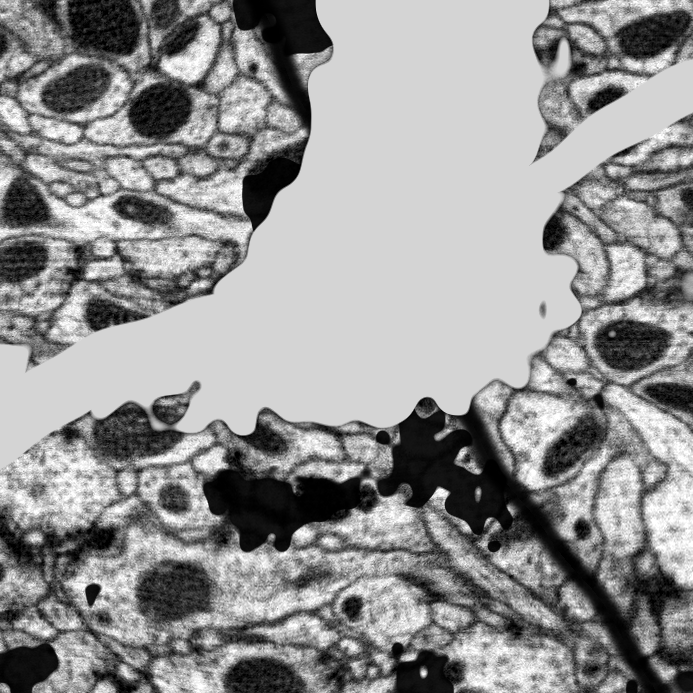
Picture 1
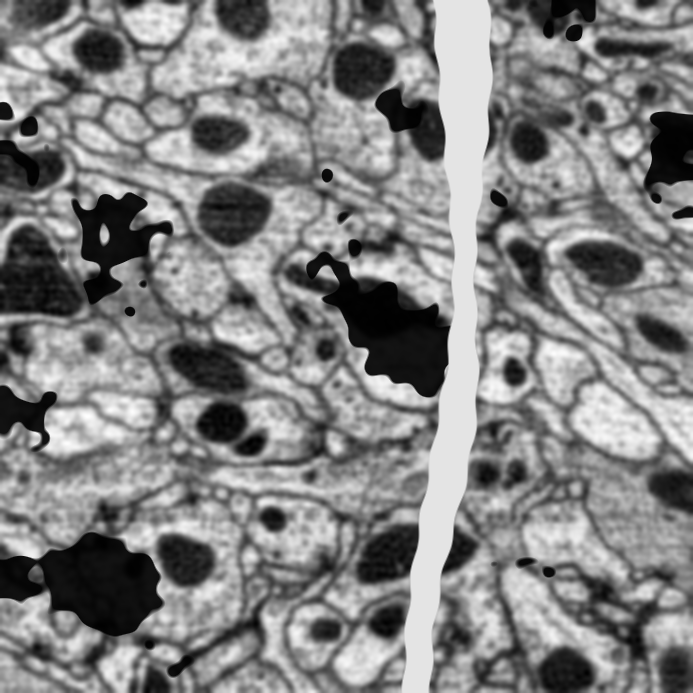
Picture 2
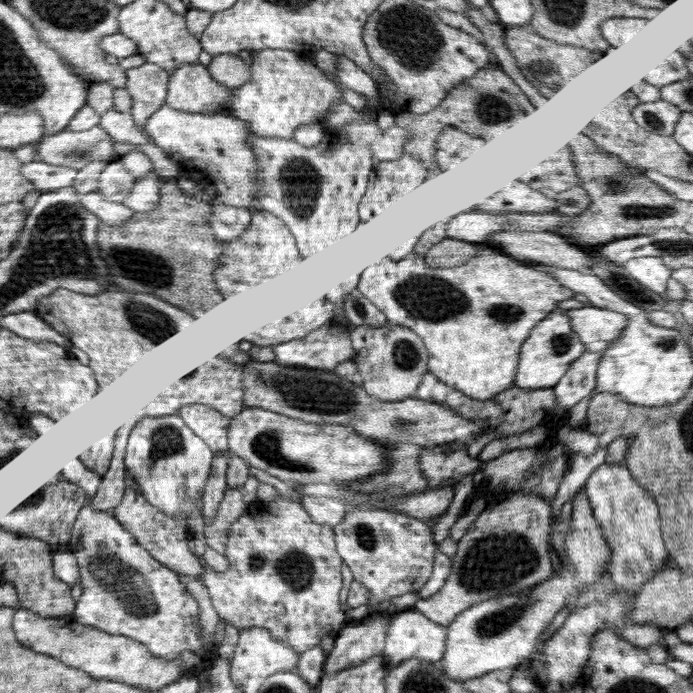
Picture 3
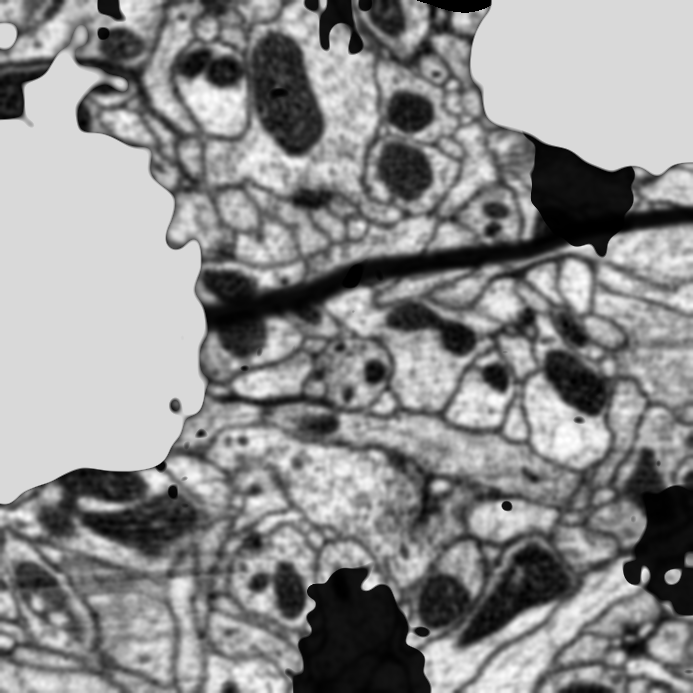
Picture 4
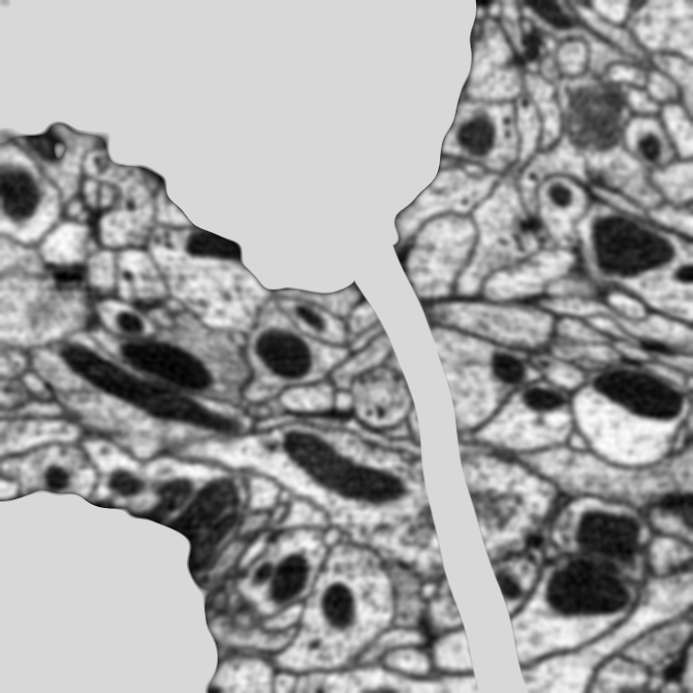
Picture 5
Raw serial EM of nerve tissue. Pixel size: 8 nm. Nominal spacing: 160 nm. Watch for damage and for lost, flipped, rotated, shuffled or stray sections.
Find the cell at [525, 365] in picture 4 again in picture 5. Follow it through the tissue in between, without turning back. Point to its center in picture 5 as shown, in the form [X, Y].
[565, 374]

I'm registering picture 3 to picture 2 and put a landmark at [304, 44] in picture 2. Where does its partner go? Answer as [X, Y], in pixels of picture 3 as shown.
[341, 1]

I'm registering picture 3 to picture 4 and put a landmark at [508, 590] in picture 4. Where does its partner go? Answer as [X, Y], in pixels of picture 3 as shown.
[566, 555]

